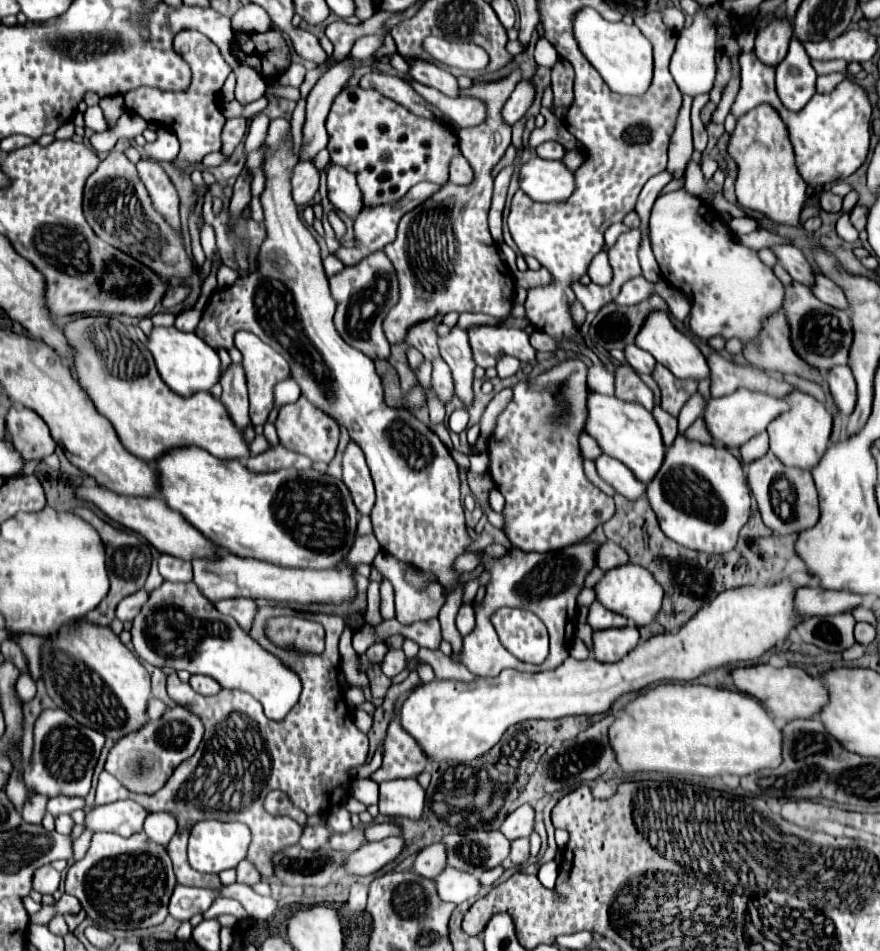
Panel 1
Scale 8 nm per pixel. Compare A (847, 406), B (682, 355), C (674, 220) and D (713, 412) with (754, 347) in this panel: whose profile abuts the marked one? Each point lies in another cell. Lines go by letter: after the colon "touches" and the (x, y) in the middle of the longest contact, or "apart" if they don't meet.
A: touches (826, 383)
B: apart
C: touches (760, 325)
D: apart

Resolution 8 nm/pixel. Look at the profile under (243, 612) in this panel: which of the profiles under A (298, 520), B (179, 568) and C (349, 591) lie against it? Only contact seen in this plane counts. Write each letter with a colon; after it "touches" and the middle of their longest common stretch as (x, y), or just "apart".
A: apart
B: apart
C: touches (236, 597)

